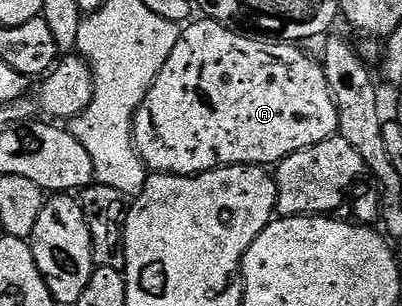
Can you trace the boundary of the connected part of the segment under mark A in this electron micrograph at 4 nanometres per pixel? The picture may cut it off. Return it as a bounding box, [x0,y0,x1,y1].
[133,17,338,175]

